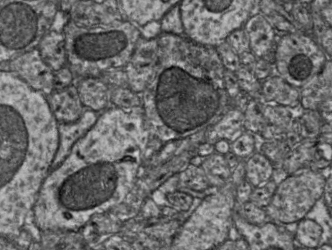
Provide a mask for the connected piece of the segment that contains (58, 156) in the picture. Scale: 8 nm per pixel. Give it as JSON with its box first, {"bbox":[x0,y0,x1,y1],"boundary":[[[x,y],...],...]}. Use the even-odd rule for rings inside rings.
{"bbox":[50,109,102,169],"boundary":[[[84,109],[80,118],[73,123],[58,123],[59,147],[50,166],[56,169],[69,155],[78,139],[83,137],[97,122],[102,111]]]}

